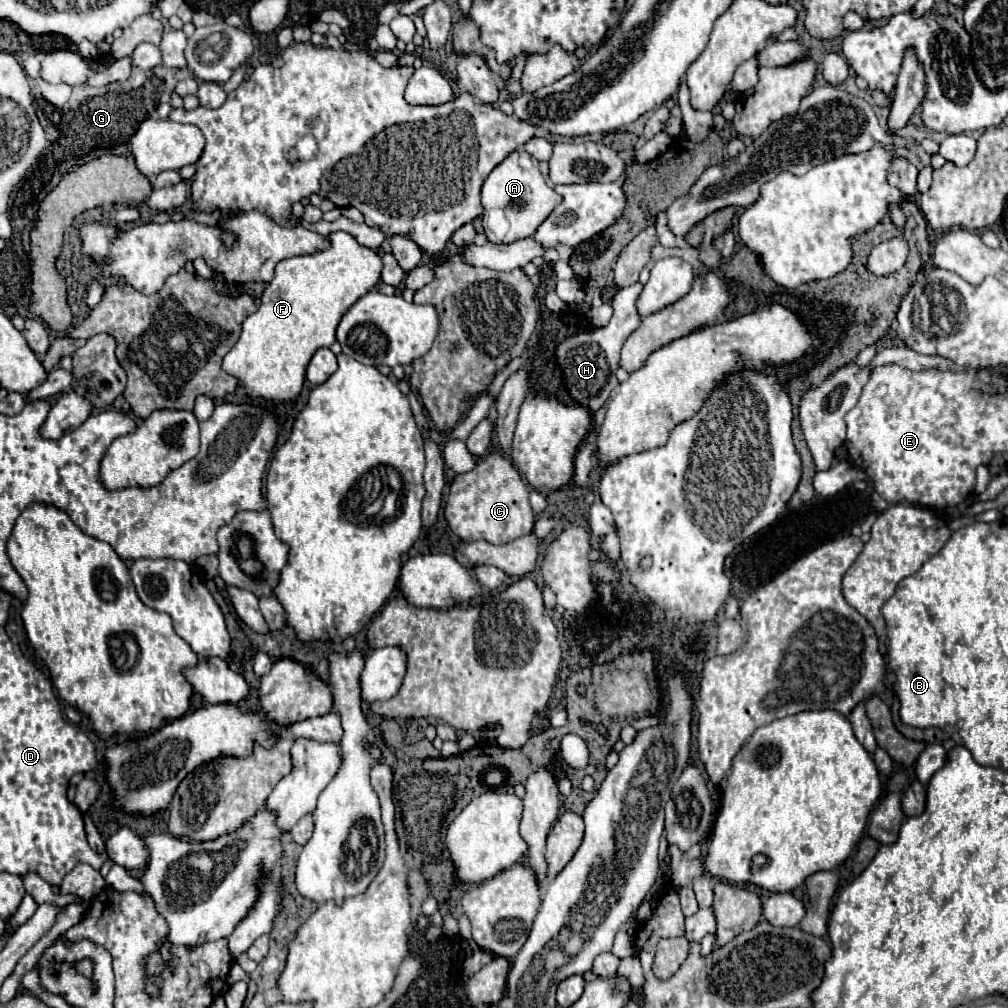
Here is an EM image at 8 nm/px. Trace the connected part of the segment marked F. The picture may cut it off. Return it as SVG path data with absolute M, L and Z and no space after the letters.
M342 230L328 234L326 240L330 242L326 250L286 258L276 264L274 278L264 290L258 310L244 320L240 340L224 356L222 368L232 376L236 376L250 396L260 396L264 400L280 400L280 402L288 402L296 398L302 390L304 372L312 354L318 348L330 346L336 342L336 328L342 316L346 314L346 310L350 310L350 306L354 306L358 298L374 290L380 282L382 258L378 256L376 250L358 244L352 234Z

